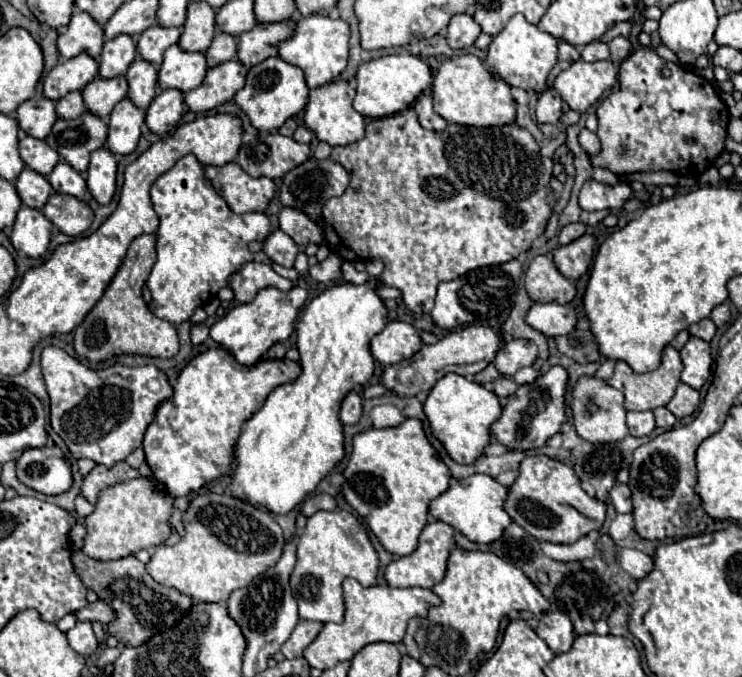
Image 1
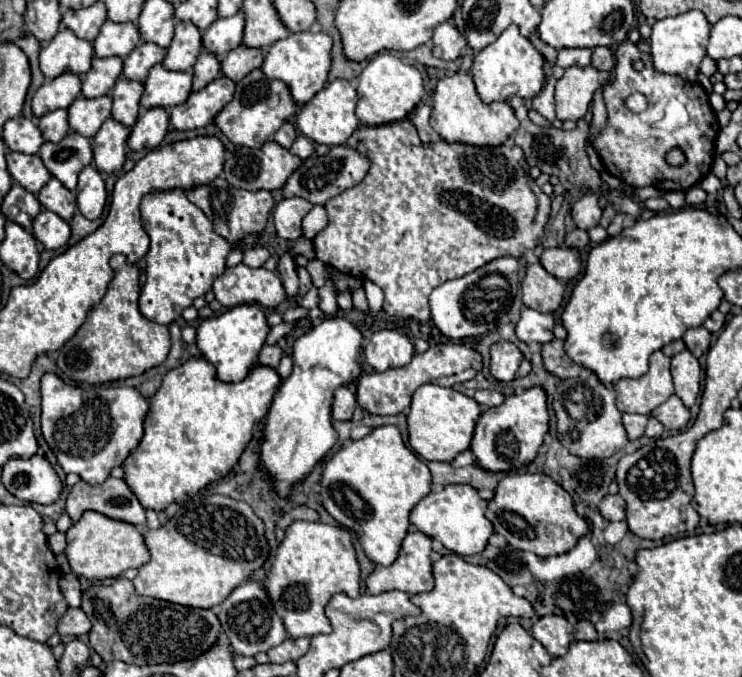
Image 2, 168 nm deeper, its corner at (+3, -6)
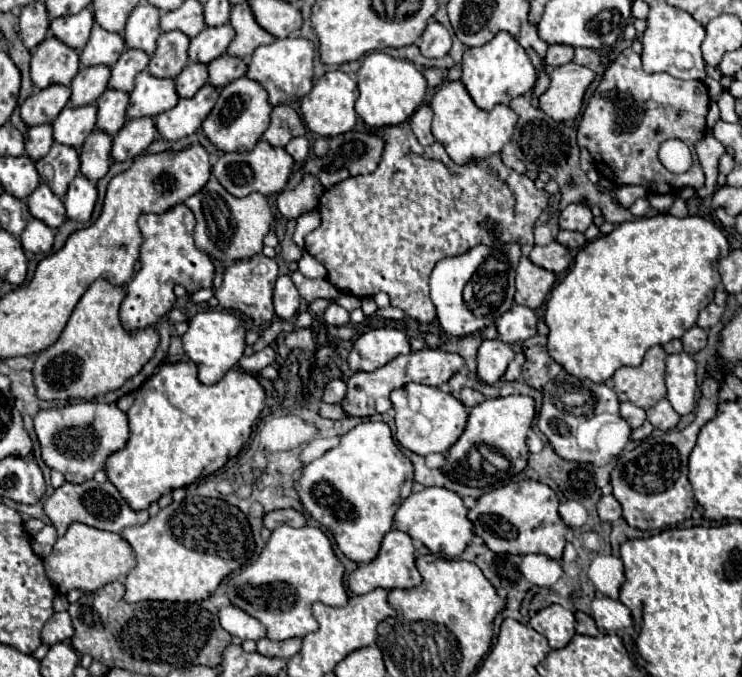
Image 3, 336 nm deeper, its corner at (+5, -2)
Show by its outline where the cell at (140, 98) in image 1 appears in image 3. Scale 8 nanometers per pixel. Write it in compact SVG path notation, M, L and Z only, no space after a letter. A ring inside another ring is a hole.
M107 88L99 100L97 100L97 126L105 130L107 134L115 136L125 120L127 120L127 106L129 106L129 94L123 90Z

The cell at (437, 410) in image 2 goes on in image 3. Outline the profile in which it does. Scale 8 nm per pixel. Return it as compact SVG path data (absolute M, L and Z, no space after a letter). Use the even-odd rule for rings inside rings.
M411 382L395 392L391 392L391 402L395 408L395 426L397 426L397 442L421 456L431 452L447 452L463 434L467 426L469 412L461 400L455 396L425 384Z

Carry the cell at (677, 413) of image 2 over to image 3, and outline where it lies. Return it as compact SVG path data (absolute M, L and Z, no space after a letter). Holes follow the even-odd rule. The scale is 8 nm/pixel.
M663 398L655 406L647 408L647 420L659 430L673 430L677 426L679 418L681 416L673 410L673 406L669 404L667 398Z

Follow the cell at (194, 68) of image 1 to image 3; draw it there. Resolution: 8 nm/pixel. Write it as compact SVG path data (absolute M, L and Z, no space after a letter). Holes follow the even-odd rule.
M143 70L137 74L135 90L131 92L127 118L141 116L157 116L161 112L171 110L179 102L179 94L175 90L175 80L157 78Z

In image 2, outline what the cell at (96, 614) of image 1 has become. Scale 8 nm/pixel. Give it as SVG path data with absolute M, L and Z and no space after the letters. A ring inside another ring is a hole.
M69 608L57 622L57 634L61 636L85 636L91 628L91 622L81 608Z

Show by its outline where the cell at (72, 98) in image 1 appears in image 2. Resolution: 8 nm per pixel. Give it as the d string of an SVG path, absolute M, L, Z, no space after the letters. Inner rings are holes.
M55 110L45 114L43 118L39 118L37 122L41 136L47 142L59 142L67 132L69 132L69 124L67 124L67 110Z

